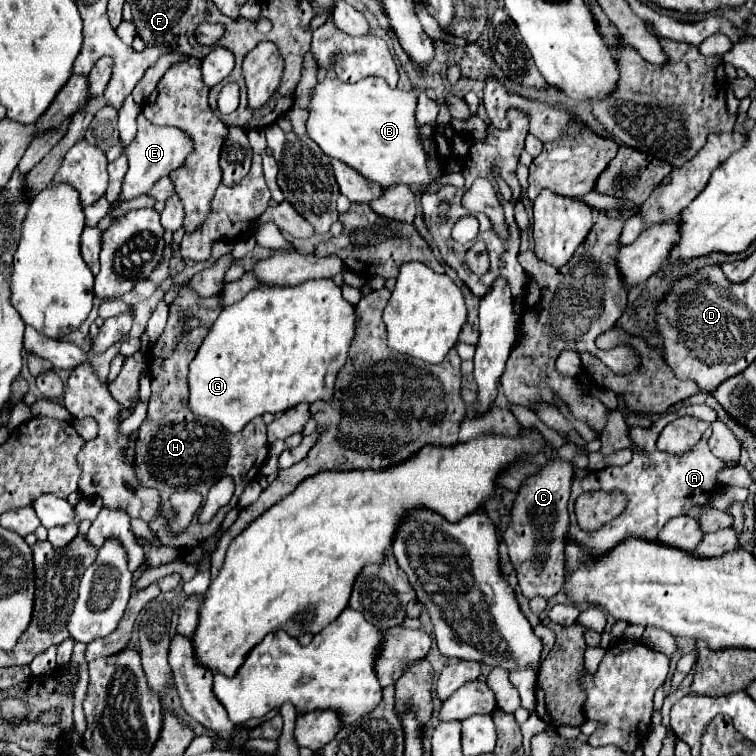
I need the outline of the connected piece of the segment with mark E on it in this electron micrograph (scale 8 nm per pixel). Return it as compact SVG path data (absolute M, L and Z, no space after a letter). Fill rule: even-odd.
M138 114L136 122L138 122L136 140L126 148L130 168L124 178L120 200L142 196L144 192L148 192L148 188L152 188L156 180L160 180L160 176L168 176L172 170L176 170L178 164L182 164L182 160L186 160L188 152L192 152L192 140L188 140L188 136L184 136L184 132L180 132L178 128L154 126L144 118L144 114Z

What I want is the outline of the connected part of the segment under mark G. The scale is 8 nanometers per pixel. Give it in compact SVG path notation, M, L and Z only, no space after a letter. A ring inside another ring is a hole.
M308 280L286 288L254 288L240 302L222 308L212 330L190 362L188 408L196 416L220 422L230 432L240 432L250 420L266 412L278 414L300 402L316 402L334 392L334 380L344 366L348 344L356 332L356 314L332 280Z

